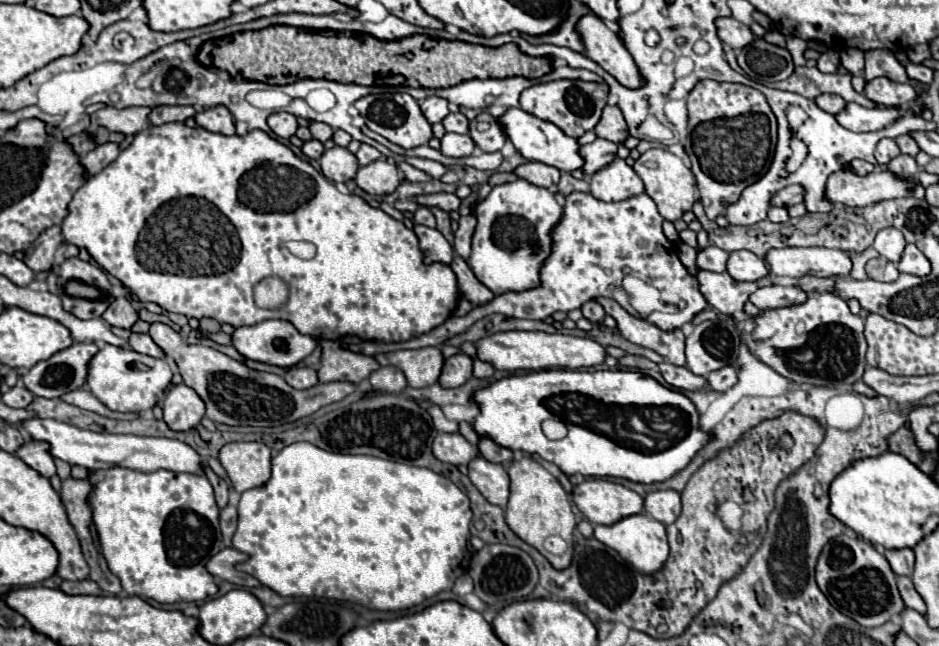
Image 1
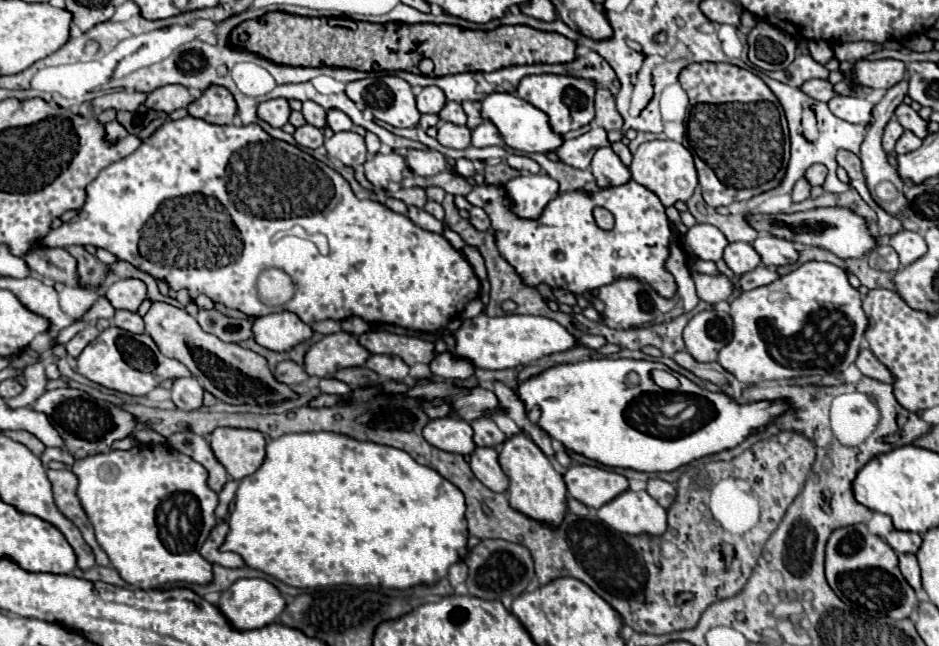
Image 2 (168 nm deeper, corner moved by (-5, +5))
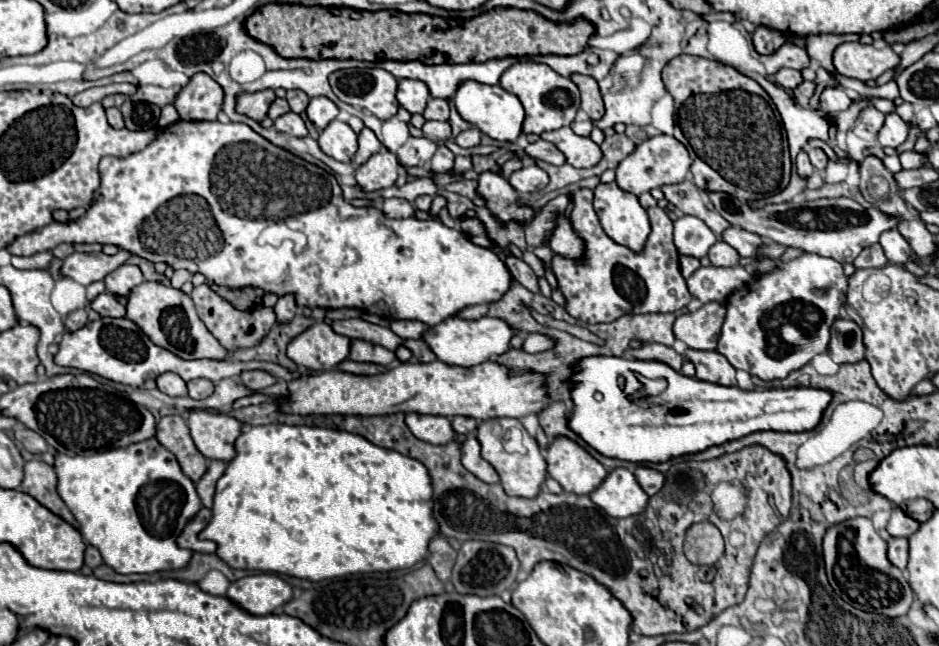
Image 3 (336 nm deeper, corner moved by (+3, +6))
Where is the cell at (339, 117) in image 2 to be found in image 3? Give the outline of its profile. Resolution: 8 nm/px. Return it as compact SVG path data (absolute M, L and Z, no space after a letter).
M314 97L310 99L308 103L308 109L306 109L306 115L308 119L318 127L318 129L324 129L330 121L334 121L338 117L338 107L326 99L326 97Z

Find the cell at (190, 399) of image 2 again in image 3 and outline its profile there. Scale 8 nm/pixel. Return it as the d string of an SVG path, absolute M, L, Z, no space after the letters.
M164 373L156 379L158 383L158 389L170 397L184 397L188 395L188 387L186 387L186 381L176 375L176 373Z

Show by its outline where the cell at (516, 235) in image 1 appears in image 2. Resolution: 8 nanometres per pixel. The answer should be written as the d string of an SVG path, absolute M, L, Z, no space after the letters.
M520 174L504 184L520 218L538 218L544 206L558 194L558 182L548 174Z

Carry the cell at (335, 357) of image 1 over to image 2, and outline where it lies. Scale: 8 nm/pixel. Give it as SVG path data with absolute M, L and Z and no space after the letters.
M336 332L312 344L304 356L304 370L308 376L334 376L340 368L362 366L370 352L358 344L352 334Z

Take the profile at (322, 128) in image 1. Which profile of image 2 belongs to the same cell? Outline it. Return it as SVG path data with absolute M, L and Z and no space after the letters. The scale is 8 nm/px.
M312 100L302 102L302 114L304 114L304 120L312 126L316 126L316 128L326 126L326 110L316 102L312 102Z

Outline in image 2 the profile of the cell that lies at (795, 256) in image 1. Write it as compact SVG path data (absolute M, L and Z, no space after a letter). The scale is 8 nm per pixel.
M758 236L752 242L764 266L784 266L798 260L798 252L788 240L776 240L776 236Z

